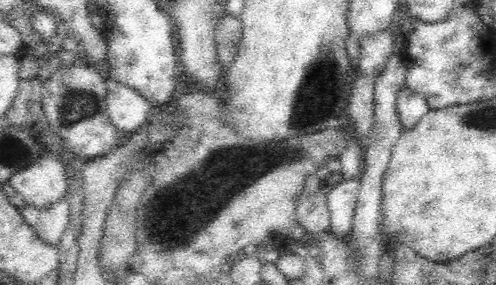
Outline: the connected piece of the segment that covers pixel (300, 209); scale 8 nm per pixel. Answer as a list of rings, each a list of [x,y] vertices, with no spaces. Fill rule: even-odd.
[[[303,190],[297,200],[295,215],[305,233],[320,234],[328,231],[331,218],[327,209],[327,195],[320,190],[313,194]]]

